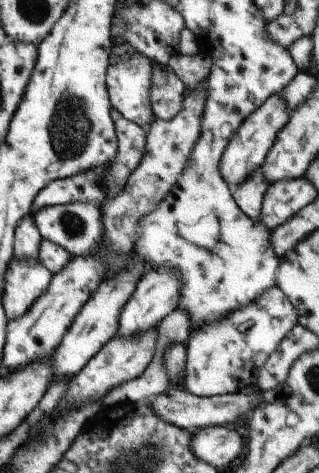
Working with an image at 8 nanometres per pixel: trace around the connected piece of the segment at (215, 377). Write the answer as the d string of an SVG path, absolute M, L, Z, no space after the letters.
M278 287L266 289L254 303L232 311L220 321L204 323L187 339L186 369L182 388L196 396L233 394L244 387L257 385L264 363L277 345L297 324L298 313Z

